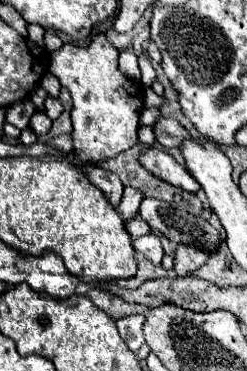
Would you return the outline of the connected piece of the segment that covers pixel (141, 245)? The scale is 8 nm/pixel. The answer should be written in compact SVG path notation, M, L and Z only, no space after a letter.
M145 235L145 237L141 237L141 239L137 239L137 241L133 241L133 247L135 247L135 251L141 251L151 263L155 263L155 265L159 265L161 263L161 259L163 259L163 247L161 247L161 241L159 241L159 237L157 235Z

